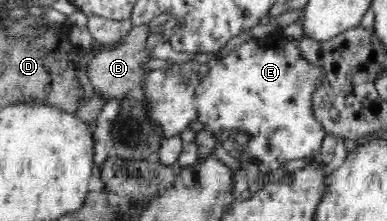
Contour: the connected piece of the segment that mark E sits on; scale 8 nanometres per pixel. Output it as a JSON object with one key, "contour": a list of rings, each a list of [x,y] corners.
{"contour":[[[281,33],[265,39],[251,38],[214,63],[214,68],[197,91],[201,112],[198,121],[204,128],[196,134],[196,154],[200,160],[212,156],[216,135],[221,131],[228,135],[244,130],[251,135],[245,148],[250,160],[244,158],[240,170],[234,173],[233,201],[250,198],[264,186],[264,176],[285,163],[319,154],[327,133],[312,117],[310,104],[320,77],[319,68],[301,57],[297,40]]]}

